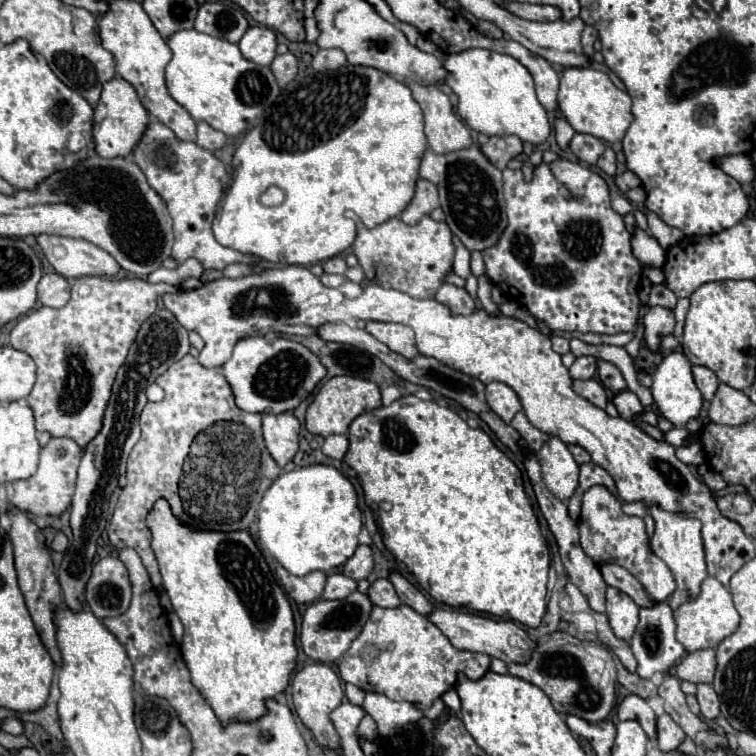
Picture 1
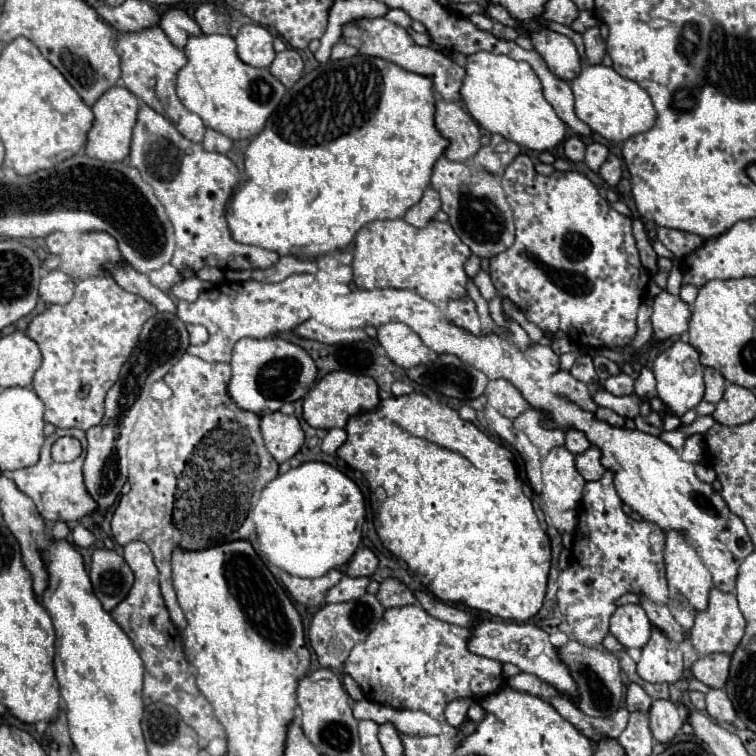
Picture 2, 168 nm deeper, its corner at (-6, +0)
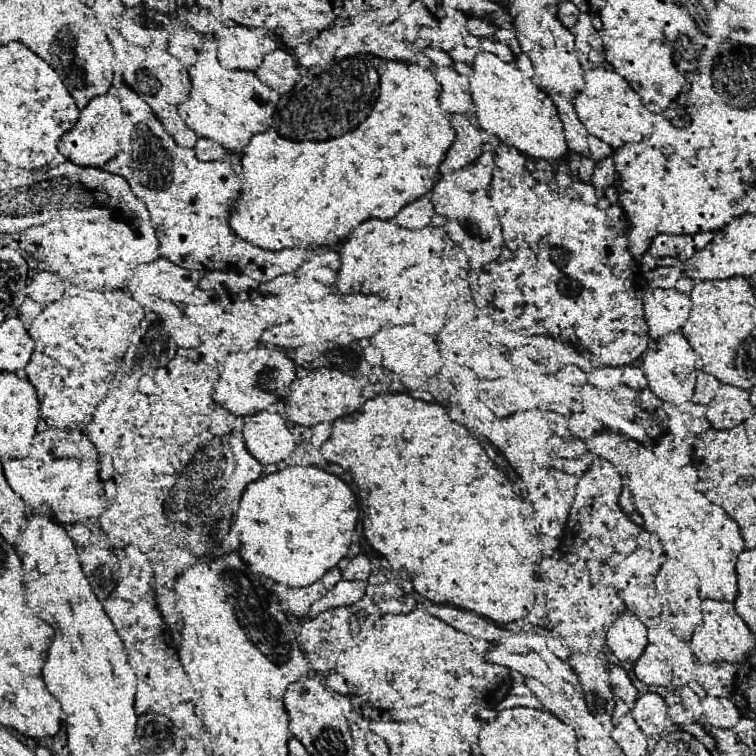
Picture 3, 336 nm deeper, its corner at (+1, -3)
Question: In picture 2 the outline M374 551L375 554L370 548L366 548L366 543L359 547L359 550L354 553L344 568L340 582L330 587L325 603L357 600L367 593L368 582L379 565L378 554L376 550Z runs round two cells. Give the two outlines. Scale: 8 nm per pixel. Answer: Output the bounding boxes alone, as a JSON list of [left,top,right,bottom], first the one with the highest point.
[[343,543,379,579],[325,572,370,603]]

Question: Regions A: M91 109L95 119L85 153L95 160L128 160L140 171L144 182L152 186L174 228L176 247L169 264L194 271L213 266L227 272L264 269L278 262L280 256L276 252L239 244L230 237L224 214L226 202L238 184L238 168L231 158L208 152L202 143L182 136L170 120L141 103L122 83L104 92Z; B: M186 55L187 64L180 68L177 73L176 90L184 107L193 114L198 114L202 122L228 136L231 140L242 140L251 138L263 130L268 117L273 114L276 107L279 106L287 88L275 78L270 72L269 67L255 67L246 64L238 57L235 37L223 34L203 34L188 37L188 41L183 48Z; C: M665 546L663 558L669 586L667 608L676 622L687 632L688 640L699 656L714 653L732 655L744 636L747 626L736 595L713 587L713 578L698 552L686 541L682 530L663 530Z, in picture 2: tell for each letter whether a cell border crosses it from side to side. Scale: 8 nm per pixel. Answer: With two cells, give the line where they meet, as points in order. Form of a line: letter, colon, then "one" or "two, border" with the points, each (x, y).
A: two, border (141, 103), (132, 130), (128, 159)
B: one
C: two, border (713, 587), (709, 591), (707, 605), (695, 615), (687, 633)

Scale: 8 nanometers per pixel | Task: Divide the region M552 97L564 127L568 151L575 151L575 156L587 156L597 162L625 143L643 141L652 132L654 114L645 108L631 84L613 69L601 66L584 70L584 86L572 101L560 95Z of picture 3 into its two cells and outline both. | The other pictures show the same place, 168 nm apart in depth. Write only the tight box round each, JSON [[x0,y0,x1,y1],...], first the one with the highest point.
[[572,67,654,149],[552,94,614,162]]

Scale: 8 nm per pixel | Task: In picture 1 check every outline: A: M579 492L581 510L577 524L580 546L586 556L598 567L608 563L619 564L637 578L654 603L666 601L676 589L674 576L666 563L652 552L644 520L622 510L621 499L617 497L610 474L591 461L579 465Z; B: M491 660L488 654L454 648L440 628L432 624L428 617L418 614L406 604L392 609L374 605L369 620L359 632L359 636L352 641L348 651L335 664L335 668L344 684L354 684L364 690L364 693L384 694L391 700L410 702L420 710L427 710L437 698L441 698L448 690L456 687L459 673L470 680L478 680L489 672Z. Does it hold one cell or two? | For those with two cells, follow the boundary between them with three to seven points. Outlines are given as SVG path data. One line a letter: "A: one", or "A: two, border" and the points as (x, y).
A: two, border (580, 492), (591, 485), (600, 484), (616, 495)
B: one

